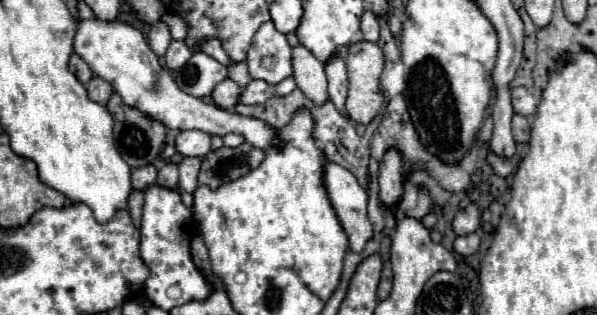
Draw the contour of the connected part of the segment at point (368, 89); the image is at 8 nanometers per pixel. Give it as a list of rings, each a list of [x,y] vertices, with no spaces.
[[[356,42],[348,48],[346,52],[346,68],[348,68],[348,80],[350,80],[350,90],[346,98],[346,110],[348,118],[358,122],[358,124],[370,124],[384,102],[384,94],[380,90],[380,74],[384,70],[384,52],[378,44],[374,42]]]

